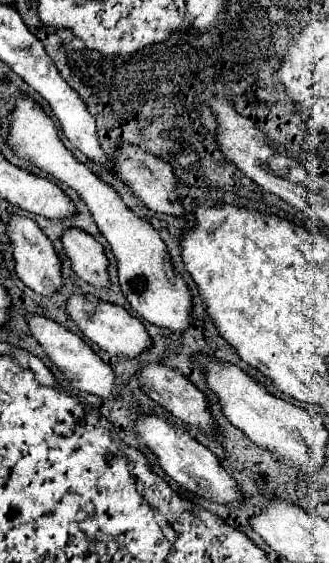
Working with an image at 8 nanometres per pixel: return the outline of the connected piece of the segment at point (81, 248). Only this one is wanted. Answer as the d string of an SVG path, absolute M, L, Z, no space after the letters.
M65 228L61 234L61 242L65 248L65 254L71 260L73 270L79 278L93 286L107 286L107 258L103 252L103 246L85 230L81 228Z

